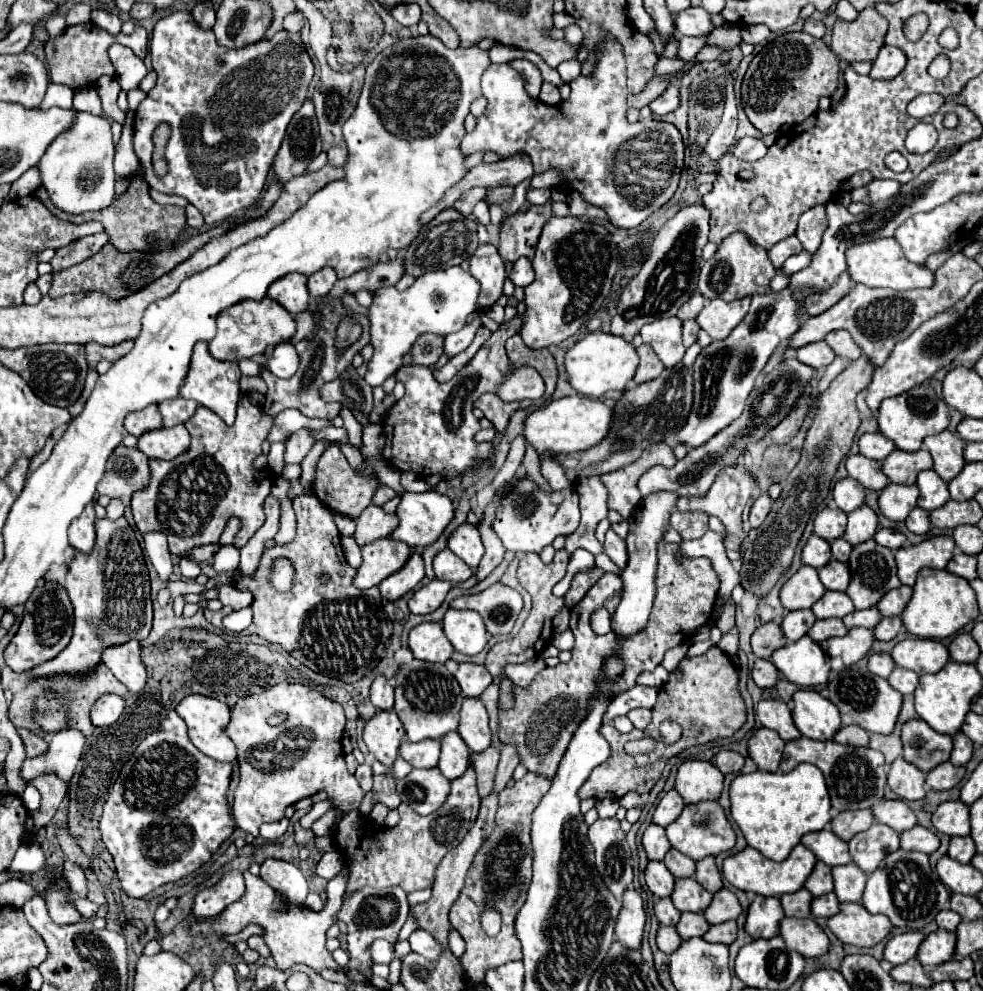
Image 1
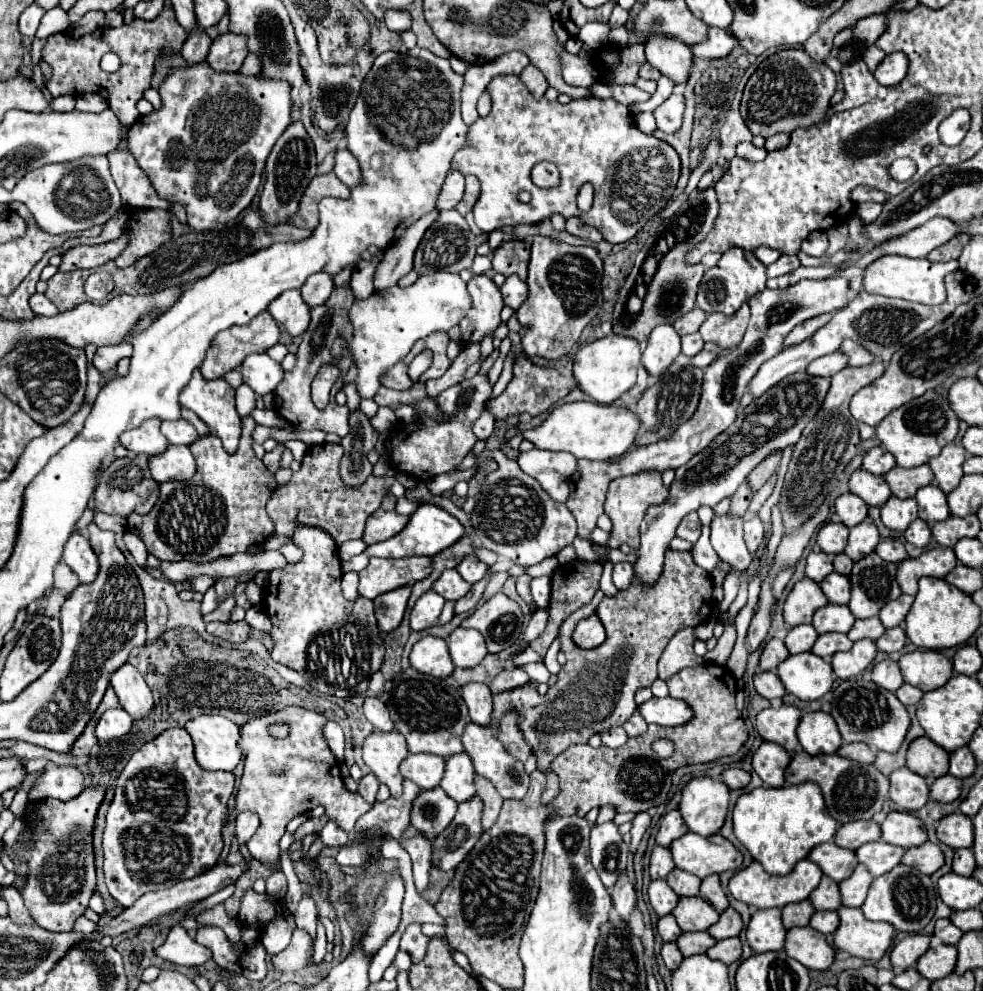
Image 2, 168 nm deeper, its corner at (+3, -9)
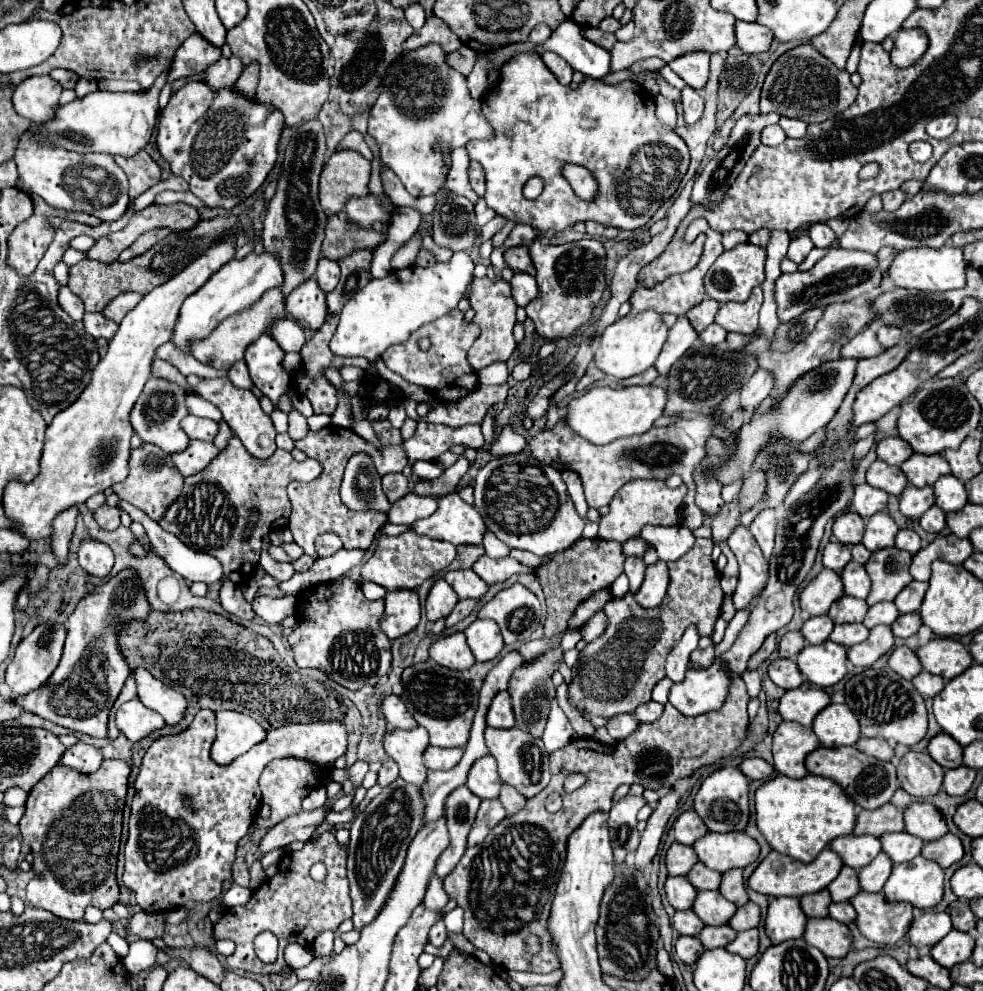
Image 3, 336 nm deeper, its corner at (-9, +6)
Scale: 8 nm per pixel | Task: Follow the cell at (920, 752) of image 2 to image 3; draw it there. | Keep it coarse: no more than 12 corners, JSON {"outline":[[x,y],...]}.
{"outline":[[946,732],[928,742],[928,754],[946,770],[962,764],[962,746]]}

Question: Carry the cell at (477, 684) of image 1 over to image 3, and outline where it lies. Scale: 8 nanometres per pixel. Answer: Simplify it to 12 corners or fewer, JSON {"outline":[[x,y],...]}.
{"outline":[[498,692],[488,708],[488,726],[512,728],[508,692]]}

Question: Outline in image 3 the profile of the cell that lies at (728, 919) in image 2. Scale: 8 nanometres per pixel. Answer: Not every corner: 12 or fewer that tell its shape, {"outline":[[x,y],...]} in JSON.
{"outline":[[746,902],[730,918],[736,932],[756,928],[760,922],[760,908]]}

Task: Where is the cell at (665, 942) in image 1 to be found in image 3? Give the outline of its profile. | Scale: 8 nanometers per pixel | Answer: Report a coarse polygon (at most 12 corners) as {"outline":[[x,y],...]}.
{"outline":[[678,936],[674,950],[682,962],[694,964],[704,946],[694,936]]}

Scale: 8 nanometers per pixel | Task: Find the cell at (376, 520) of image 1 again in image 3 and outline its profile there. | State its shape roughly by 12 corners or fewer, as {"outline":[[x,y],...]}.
{"outline":[[408,492],[388,510],[390,524],[410,526],[436,512],[436,498]]}

